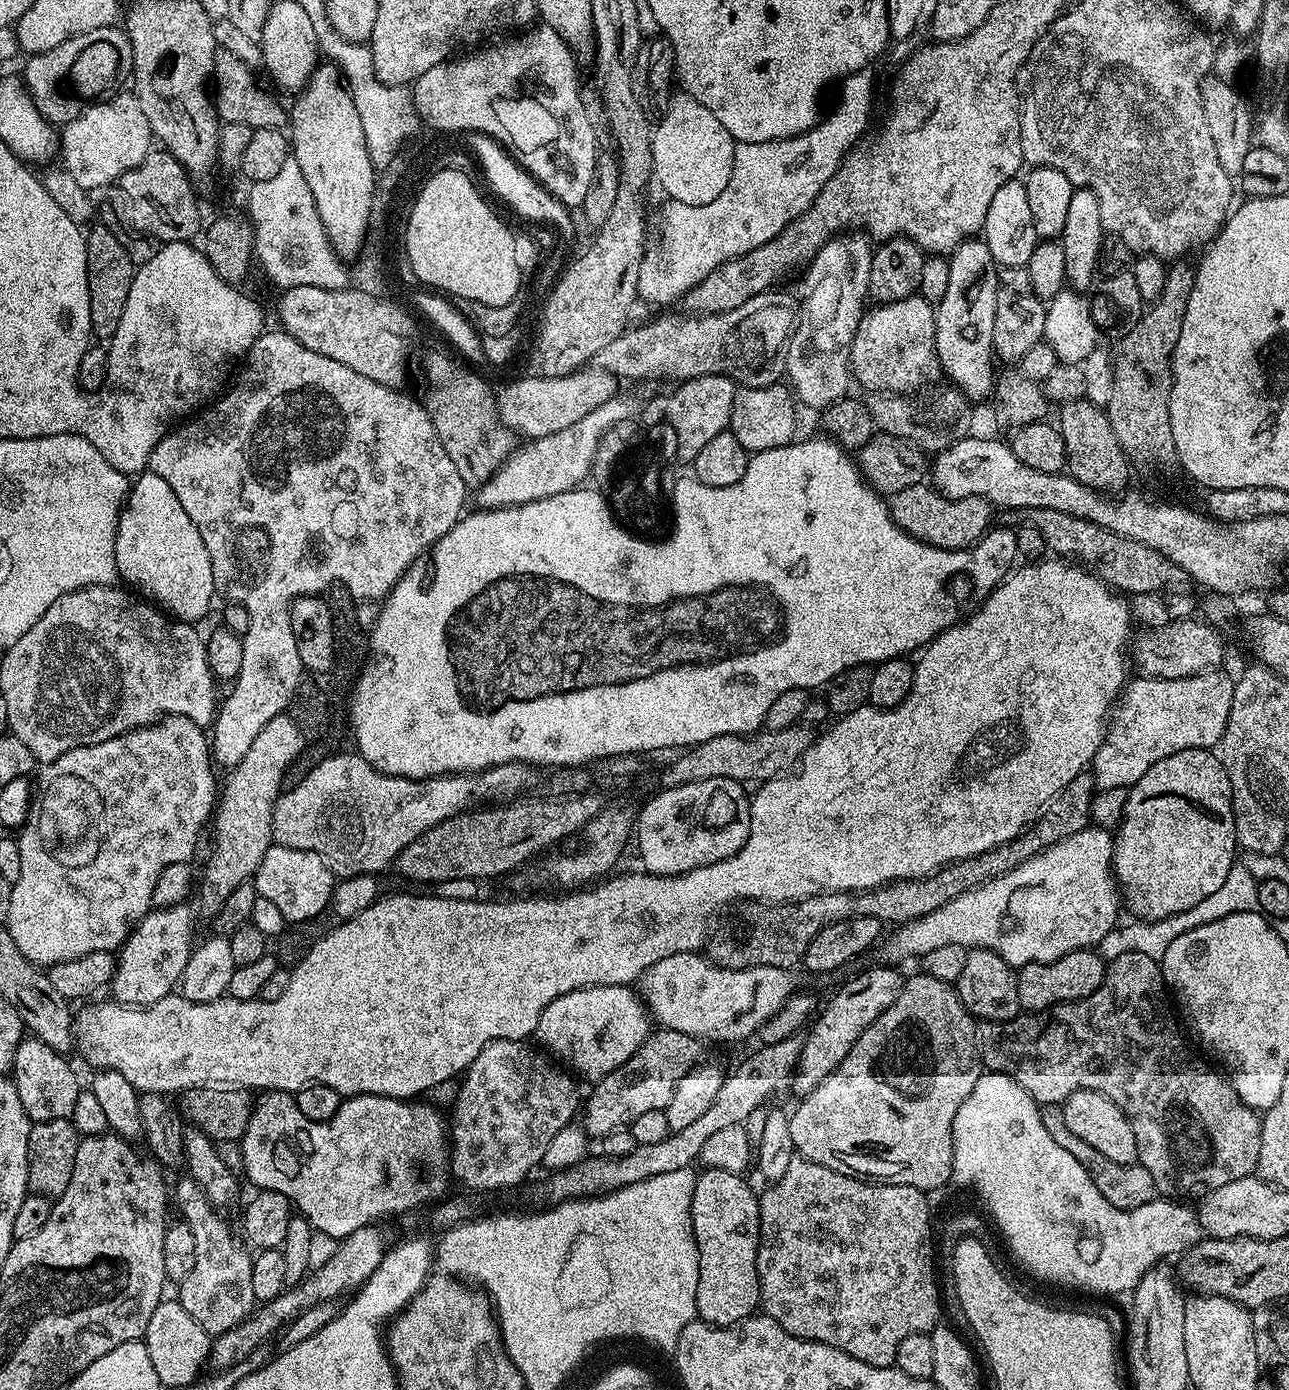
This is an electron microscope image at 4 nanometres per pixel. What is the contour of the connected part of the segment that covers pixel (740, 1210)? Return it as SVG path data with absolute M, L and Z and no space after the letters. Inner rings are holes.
M704 1168L697 1175L690 1204L694 1242L698 1250L696 1314L719 1328L742 1322L760 1308L756 1269L760 1245L760 1201L739 1172Z

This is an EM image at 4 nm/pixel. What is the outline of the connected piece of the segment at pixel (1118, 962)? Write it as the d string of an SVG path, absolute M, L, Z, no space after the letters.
M1131 952L1130 954L1122 954L1121 956L1111 957L1110 963L1104 969L1104 981L1102 982L1102 986L1098 986L1098 990L1094 990L1094 994L1090 994L1086 998L1082 998L1081 1000L1075 1000L1074 1002L1066 1002L1065 1004L1055 1004L1052 1008L1047 1008L1046 1010L1042 1010L1041 1012L1030 1012L1027 1014L1021 1014L1019 1016L1015 1016L1013 1020L982 1020L977 1023L976 1026L976 1045L978 1046L978 1050L980 1051L980 1062L981 1065L987 1071L990 1072L1001 1072L1002 1074L1006 1074L1010 1078L1014 1078L1014 1082L1018 1082L1018 1086L1022 1086L1027 1092L1036 1099L1037 1104L1041 1106L1047 1106L1050 1104L1058 1104L1063 1105L1063 1102L1066 1098L1070 1098L1070 1094L1074 1094L1078 1090L1098 1090L1102 1094L1106 1094L1106 1098L1110 1098L1110 1102L1114 1102L1119 1106L1123 1112L1128 1115L1128 1121L1130 1122L1130 1126L1134 1130L1134 1142L1138 1142L1138 1154L1140 1155L1140 1159L1138 1163L1141 1164L1146 1170L1150 1170L1150 1178L1154 1178L1154 1182L1156 1183L1156 1191L1159 1193L1161 1197L1164 1198L1179 1198L1184 1202L1192 1202L1197 1198L1203 1198L1205 1196L1209 1196L1211 1192L1214 1190L1218 1190L1218 1186L1226 1186L1226 1182L1234 1182L1238 1178L1246 1178L1247 1176L1253 1175L1256 1172L1256 1163L1258 1162L1258 1150L1260 1149L1260 1125L1262 1123L1262 1116L1259 1111L1255 1108L1251 1108L1250 1106L1246 1106L1242 1101L1238 1098L1238 1094L1234 1090L1234 1086L1232 1085L1231 1079L1223 1071L1215 1072L1214 1069L1211 1068L1208 1064L1203 1064L1202 1061L1199 1060L1198 1057L1192 1056L1191 1052L1188 1050L1187 1046L1184 1045L1184 1040L1180 1037L1180 1032L1176 1029L1176 1020L1172 1017L1172 1012L1168 1009L1168 1000L1164 997L1164 992L1166 993L1166 985L1164 983L1164 974L1160 970L1160 965L1157 960L1154 958L1150 958L1146 954L1134 954Z

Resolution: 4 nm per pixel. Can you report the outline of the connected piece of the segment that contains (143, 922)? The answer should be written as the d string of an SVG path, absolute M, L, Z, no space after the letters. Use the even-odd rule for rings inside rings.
M185 902L150 910L134 925L118 949L116 972L110 985L110 996L116 1003L147 1006L173 995L194 947L192 935L196 932L197 913L194 908L192 913L190 905Z

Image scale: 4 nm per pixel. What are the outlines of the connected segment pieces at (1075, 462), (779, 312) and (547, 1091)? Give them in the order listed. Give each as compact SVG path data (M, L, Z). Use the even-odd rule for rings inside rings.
M1086 398L1061 403L1058 410L1060 410L1058 427L1064 443L1067 475L1082 482L1082 486L1090 486L1101 494L1123 493L1129 487L1130 461L1125 456L1118 438L1114 438L1114 426L1110 426L1107 411Z
M769 290L742 302L734 310L709 316L679 314L648 320L641 328L629 327L614 342L607 343L594 359L595 367L623 381L666 376L671 382L702 378L706 374L729 376L738 386L762 388L764 367L781 355L798 319L798 300L788 292Z
M495 1040L492 1043L488 1043L486 1047L479 1052L472 1065L468 1067L467 1072L463 1073L462 1079L459 1081L456 1090L454 1103L450 1108L452 1109L452 1120L450 1116L450 1172L455 1179L457 1176L466 1187L476 1190L508 1188L520 1183L534 1166L536 1168L541 1163L543 1154L552 1138L558 1134L562 1127L575 1119L574 1114L576 1112L577 1115L582 1104L582 1094L580 1096L578 1088L572 1080L574 1078L567 1071L564 1071L564 1073L556 1068L558 1066L555 1063L552 1064L550 1064L538 1051L530 1047L529 1043L520 1040Z

